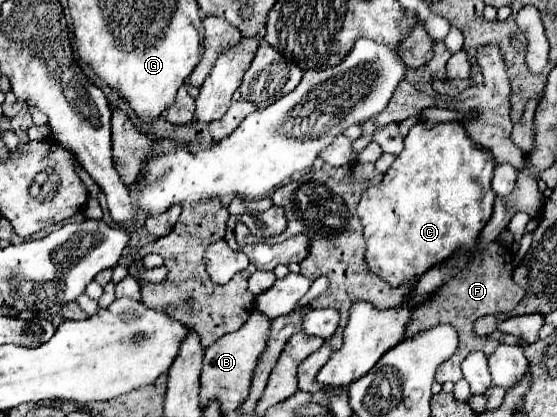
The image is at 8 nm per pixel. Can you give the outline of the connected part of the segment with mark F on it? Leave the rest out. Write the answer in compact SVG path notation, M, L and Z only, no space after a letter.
M496 241L490 243L488 249L484 249L480 255L476 255L474 261L468 263L468 267L464 267L452 281L448 281L446 287L442 287L442 291L438 291L430 303L420 305L414 311L412 321L408 325L408 331L406 331L406 337L414 337L422 331L422 317L430 317L430 325L436 325L436 323L454 325L458 335L460 335L460 343L458 343L456 353L436 369L436 381L438 383L444 383L444 381L456 383L458 379L462 379L460 365L468 353L482 351L486 355L492 355L492 351L500 345L500 341L496 341L496 339L478 337L474 333L472 325L478 317L484 317L490 313L512 311L520 303L520 299L524 297L524 291L520 291L520 287L512 281L512 271L514 271L512 261L514 259L502 259L502 245L500 243L496 243Z

